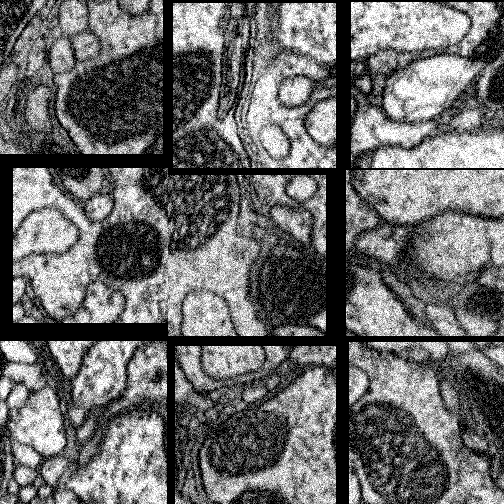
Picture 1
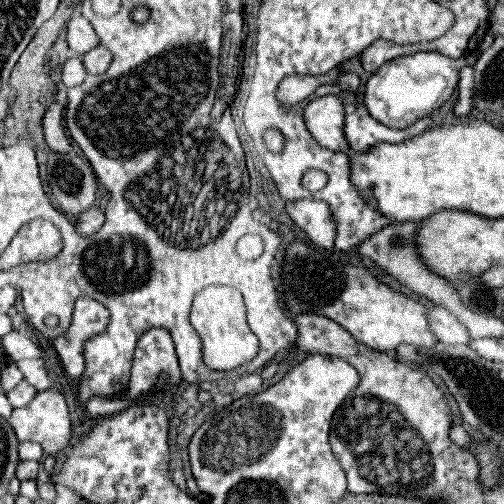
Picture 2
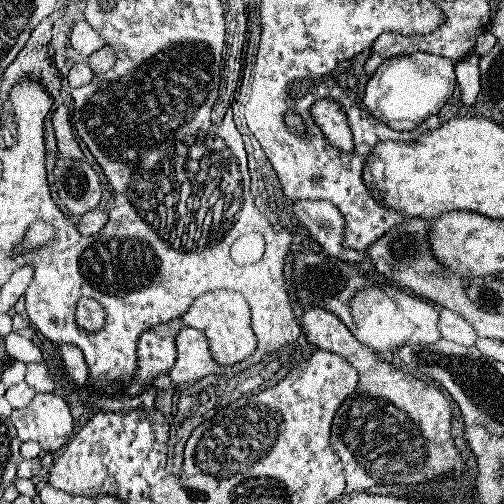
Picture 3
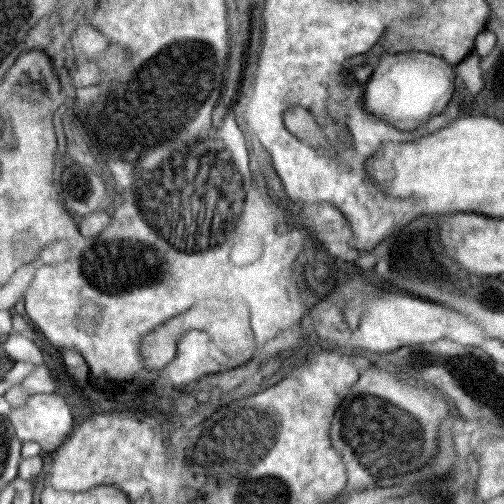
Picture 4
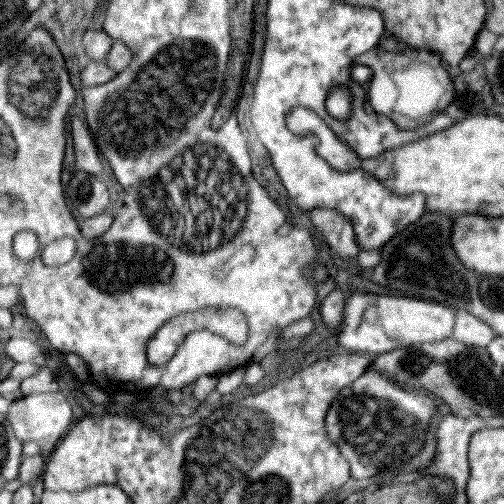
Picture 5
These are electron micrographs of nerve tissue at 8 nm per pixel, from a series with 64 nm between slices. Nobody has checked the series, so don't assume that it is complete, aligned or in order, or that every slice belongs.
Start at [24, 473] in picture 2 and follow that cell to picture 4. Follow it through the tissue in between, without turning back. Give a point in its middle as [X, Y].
[30, 469]

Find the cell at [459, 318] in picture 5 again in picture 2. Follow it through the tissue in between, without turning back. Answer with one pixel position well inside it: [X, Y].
[450, 331]

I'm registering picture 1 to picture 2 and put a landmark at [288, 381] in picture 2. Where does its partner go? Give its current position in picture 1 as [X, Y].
[294, 390]

